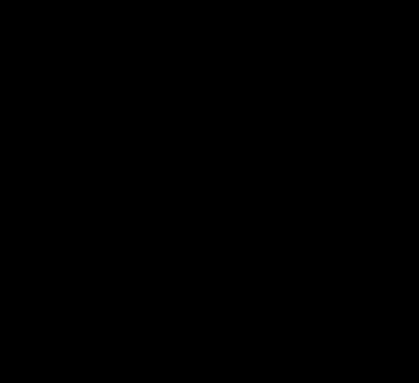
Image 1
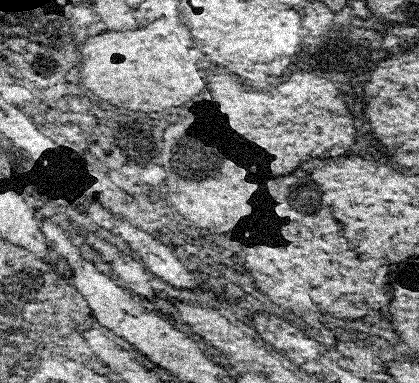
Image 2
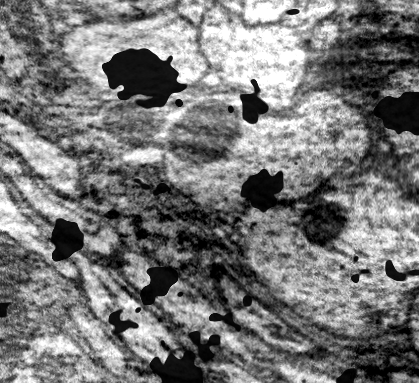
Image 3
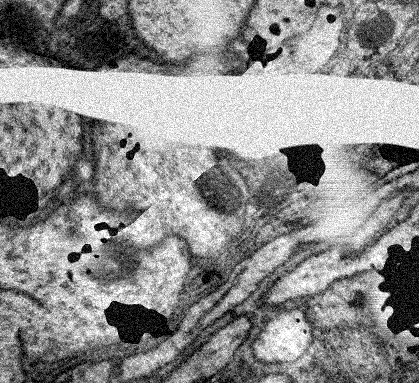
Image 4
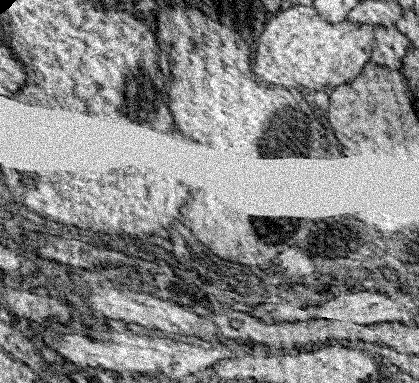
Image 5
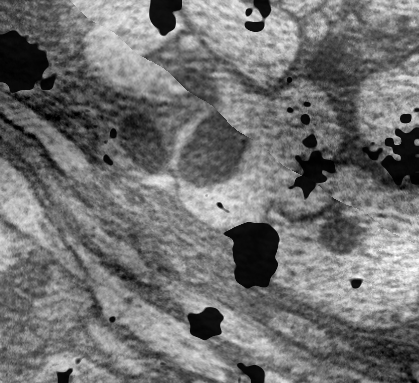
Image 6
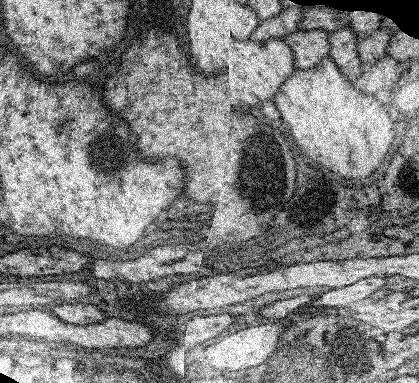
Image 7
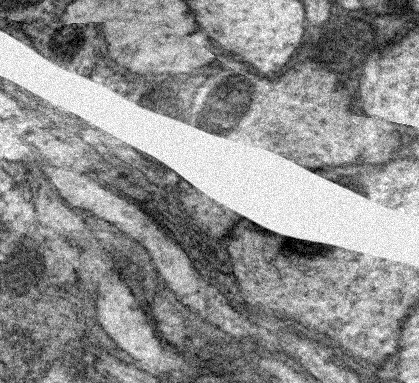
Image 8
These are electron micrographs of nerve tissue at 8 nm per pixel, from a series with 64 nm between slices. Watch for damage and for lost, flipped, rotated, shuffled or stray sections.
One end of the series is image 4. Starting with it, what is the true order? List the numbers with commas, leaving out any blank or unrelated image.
4, 7, 8, 2, 6, 3, 5

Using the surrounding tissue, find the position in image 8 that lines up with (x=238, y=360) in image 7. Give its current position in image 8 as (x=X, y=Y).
(x=127, y=341)

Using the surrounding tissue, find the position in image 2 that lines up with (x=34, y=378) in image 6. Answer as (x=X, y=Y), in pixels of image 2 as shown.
(x=27, y=380)

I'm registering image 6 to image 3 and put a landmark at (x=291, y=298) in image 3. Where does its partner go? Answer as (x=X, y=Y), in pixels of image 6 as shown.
(x=317, y=301)

